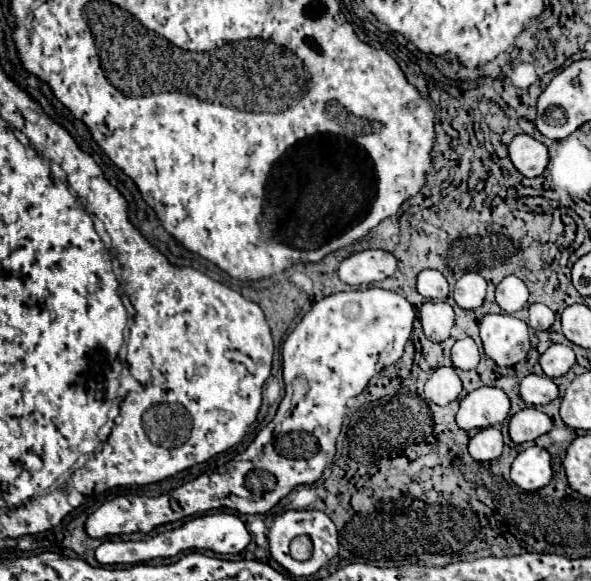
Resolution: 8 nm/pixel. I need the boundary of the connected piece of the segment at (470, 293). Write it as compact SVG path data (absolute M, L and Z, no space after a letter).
M469 272L469 274L465 274L465 276L461 276L457 280L453 298L455 298L459 308L475 310L475 308L479 308L483 304L485 290L487 290L487 282L479 274Z

